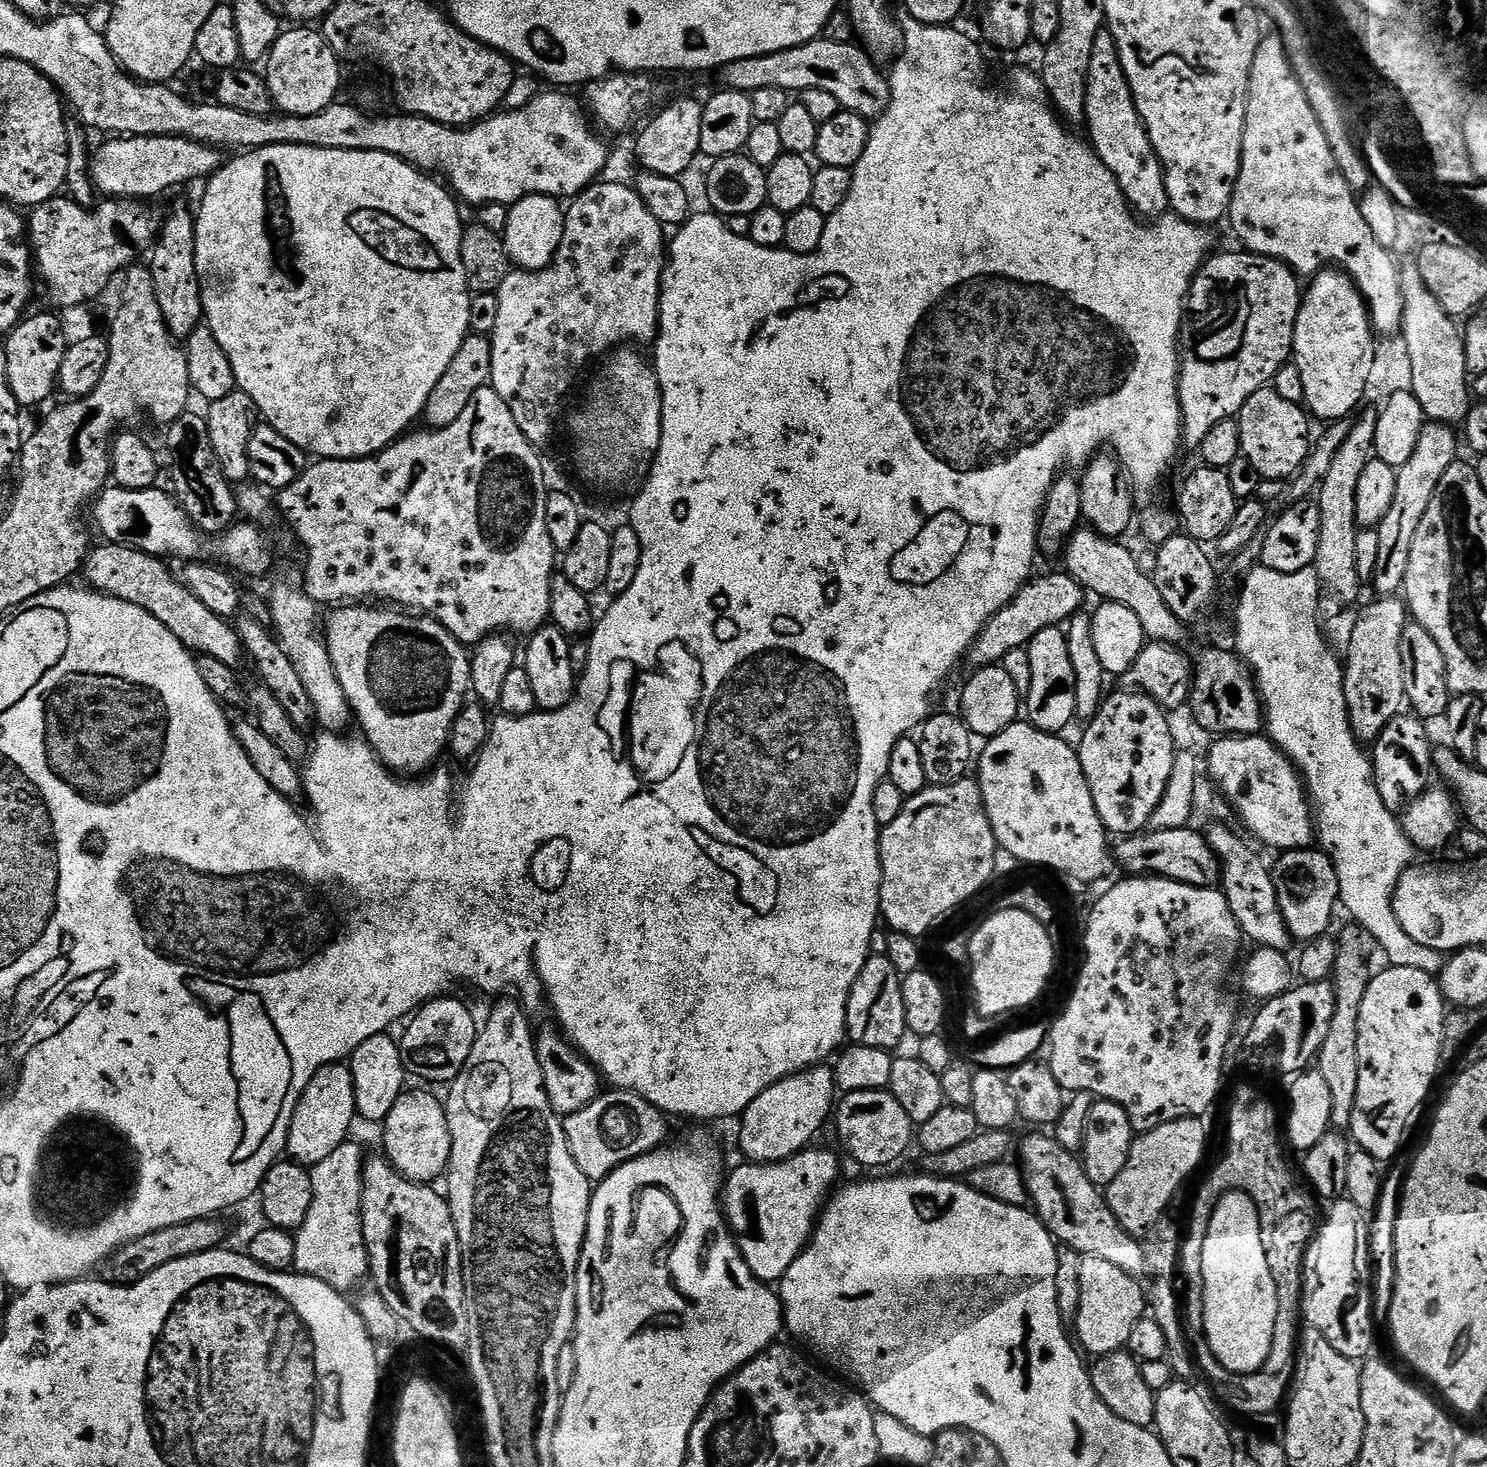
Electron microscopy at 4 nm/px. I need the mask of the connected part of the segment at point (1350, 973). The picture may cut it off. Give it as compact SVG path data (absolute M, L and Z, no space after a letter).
M1359 926L1344 928L1336 940L1336 961L1331 974L1332 988L1336 991L1334 1022L1330 1022L1330 1034L1322 1042L1318 1057L1318 1071L1330 1086L1331 1127L1348 1130L1352 1127L1352 1111L1358 1098L1358 1013L1362 1011L1362 998L1374 975L1372 952L1377 951L1374 938Z

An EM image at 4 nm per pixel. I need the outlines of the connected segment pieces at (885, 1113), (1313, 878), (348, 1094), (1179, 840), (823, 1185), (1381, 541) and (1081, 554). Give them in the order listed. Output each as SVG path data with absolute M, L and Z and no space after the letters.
M881 1090L879 1092L849 1092L843 1099L839 1101L835 1109L834 1124L836 1120L836 1132L840 1135L845 1150L858 1163L865 1164L868 1168L884 1168L887 1164L892 1164L907 1154L908 1147L914 1144L914 1125L910 1114L902 1110L902 1102L898 1102L898 1098L894 1098L887 1090Z
M1315 847L1284 850L1279 856L1280 861L1276 868L1274 864L1271 874L1288 933L1296 942L1316 940L1329 931L1336 908L1338 912L1340 883L1332 859L1327 852Z
M344 1062L322 1066L314 1074L314 1078L310 1078L294 1110L294 1118L288 1131L287 1155L305 1166L322 1162L349 1139L352 1119L355 1121L357 1116L351 1067Z
M1192 826L1176 829L1158 829L1145 830L1139 834L1133 834L1123 837L1119 841L1120 845L1115 845L1114 860L1117 865L1120 864L1125 868L1125 873L1142 876L1167 876L1169 880L1174 882L1182 882L1190 886L1198 886L1199 888L1214 888L1221 883L1222 880L1222 861L1220 856L1208 841L1207 835L1203 831L1195 832Z
M809 1146L774 1164L744 1162L741 1168L727 1173L722 1207L736 1245L757 1280L778 1282L790 1270L811 1240L822 1209L837 1187L839 1158L816 1147Z
M1424 423L1422 434L1418 434L1418 446L1414 446L1414 454L1410 454L1410 462L1396 469L1398 486L1394 486L1394 503L1376 528L1378 563L1374 566L1370 584L1376 587L1377 597L1396 596L1404 587L1406 566L1410 566L1410 546L1414 546L1414 534L1422 523L1422 514L1426 514L1430 498L1434 498L1434 490L1438 490L1438 482L1442 482L1442 474L1457 463L1456 436L1458 440L1458 432L1453 425Z
M1077 530L1062 553L1065 564L1063 567L1084 590L1101 596L1101 601L1121 604L1126 606L1126 610L1132 611L1138 622L1142 622L1142 630L1149 641L1173 646L1183 645L1183 640L1188 636L1184 629L1187 628L1185 621L1179 620L1170 610L1170 606L1166 606L1151 575L1140 569L1131 550L1122 545L1123 543L1110 540L1107 536L1099 536L1091 530Z

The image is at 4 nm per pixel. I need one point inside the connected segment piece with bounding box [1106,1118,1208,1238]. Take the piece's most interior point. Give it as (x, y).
(1160, 1160)

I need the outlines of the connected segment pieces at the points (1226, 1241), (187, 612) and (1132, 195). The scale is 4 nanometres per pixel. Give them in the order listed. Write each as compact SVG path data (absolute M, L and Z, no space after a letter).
M1233 1190L1222 1196L1216 1204L1214 1214L1208 1223L1208 1233L1206 1242L1202 1247L1202 1278L1204 1279L1204 1334L1203 1338L1208 1341L1208 1346L1218 1360L1230 1372L1238 1375L1250 1375L1263 1369L1268 1355L1271 1354L1271 1343L1274 1342L1274 1326L1278 1322L1278 1290L1272 1277L1272 1261L1269 1249L1266 1247L1266 1232L1260 1222L1260 1211L1256 1208L1256 1203L1251 1196L1244 1192Z
M104 542L101 545L89 553L82 569L82 576L89 580L85 581L95 591L146 610L158 618L158 622L162 622L162 626L166 626L166 630L170 630L170 634L174 634L174 638L178 638L189 652L206 654L232 669L242 669L244 662L246 664L246 653L235 627L225 617L209 610L202 598L195 596L184 585L183 579L164 565L167 563L161 557L129 548L127 544Z
M1101 30L1094 42L1086 86L1084 120L1088 124L1087 139L1096 157L1115 174L1118 186L1128 199L1128 206L1133 213L1140 218L1159 218L1165 215L1169 206L1164 168L1160 165L1158 154L1138 114L1132 91L1126 82L1126 74L1122 70L1116 43L1107 30Z

